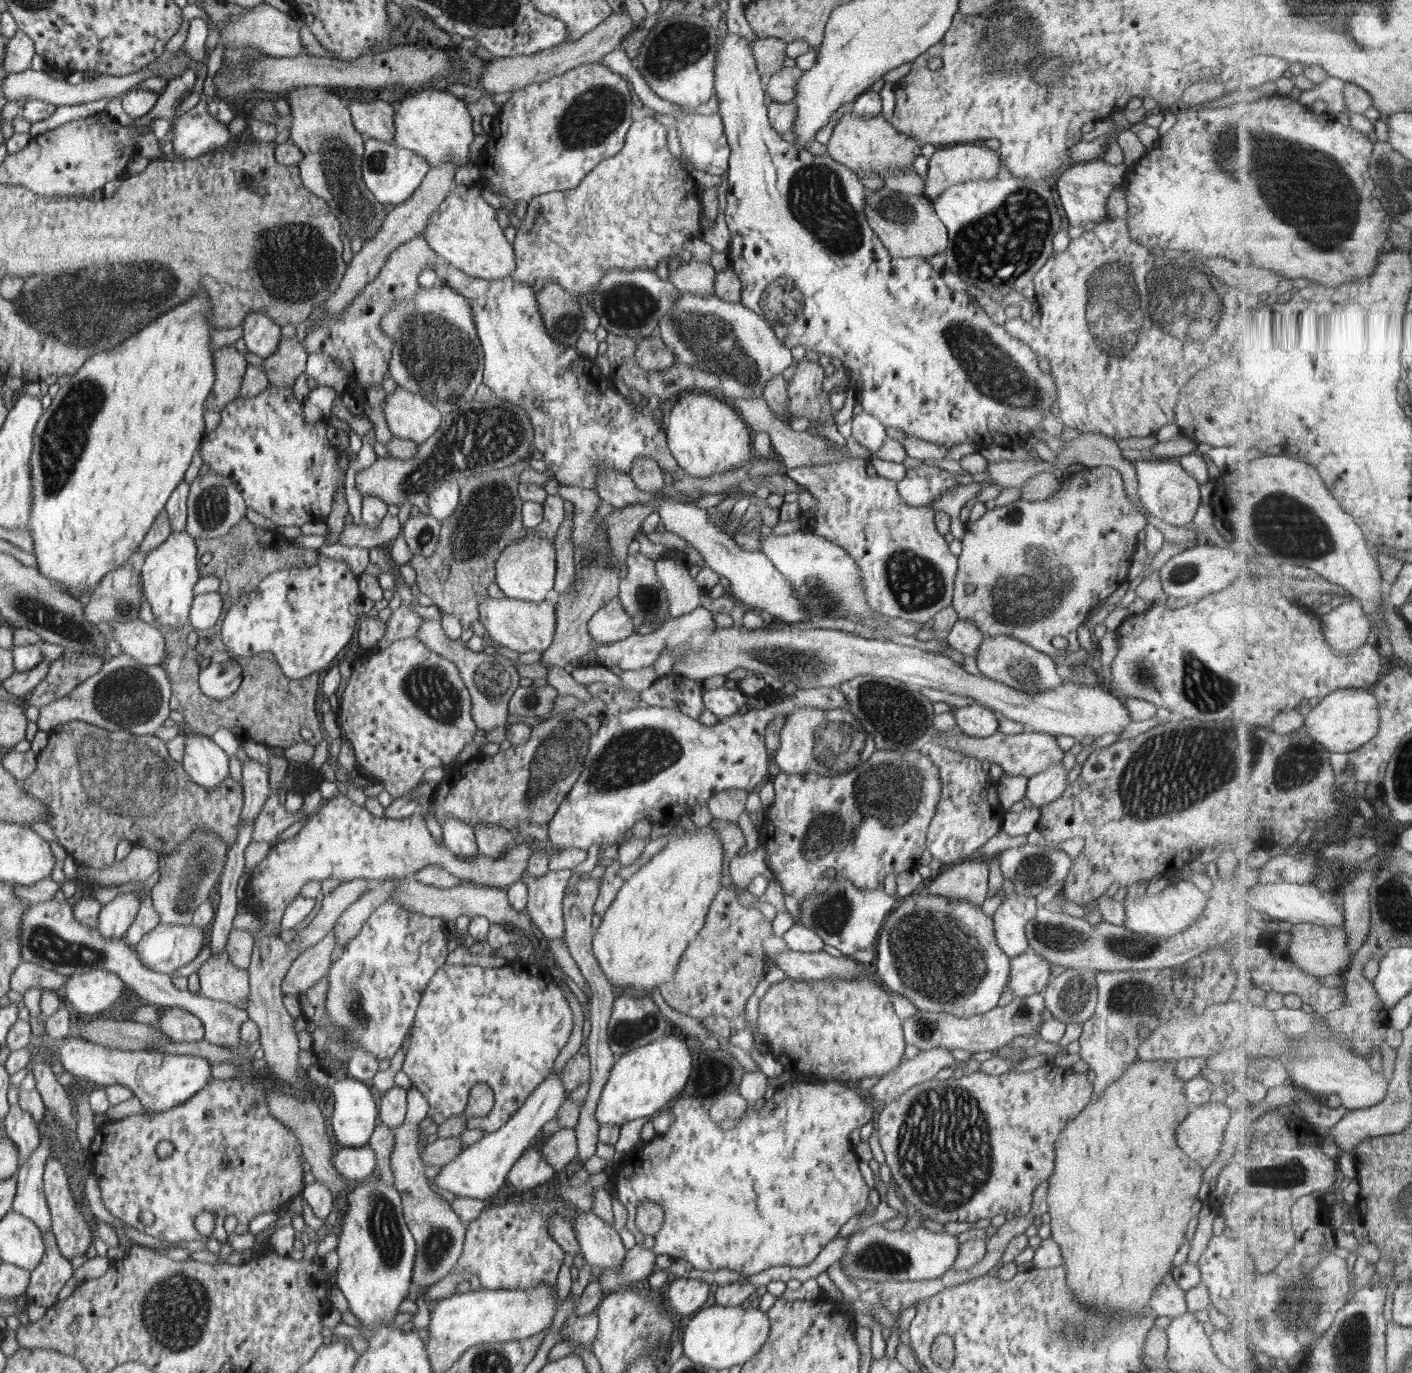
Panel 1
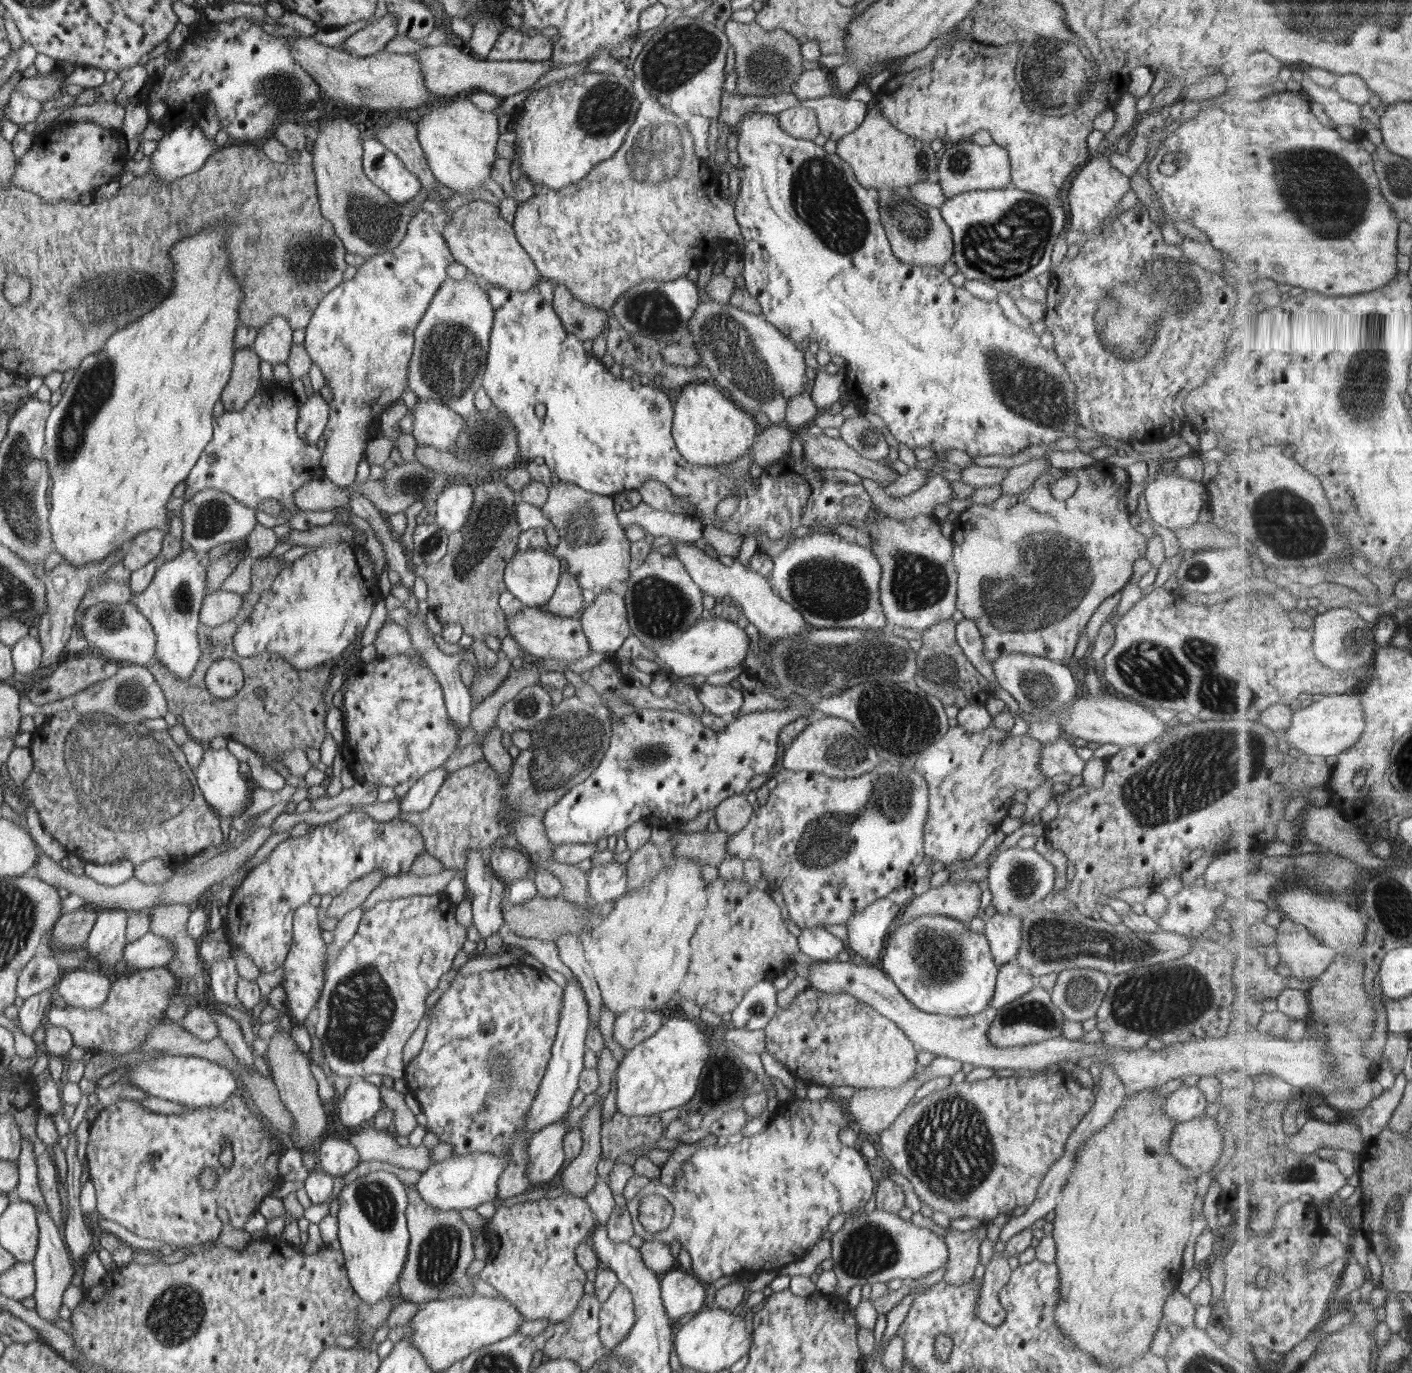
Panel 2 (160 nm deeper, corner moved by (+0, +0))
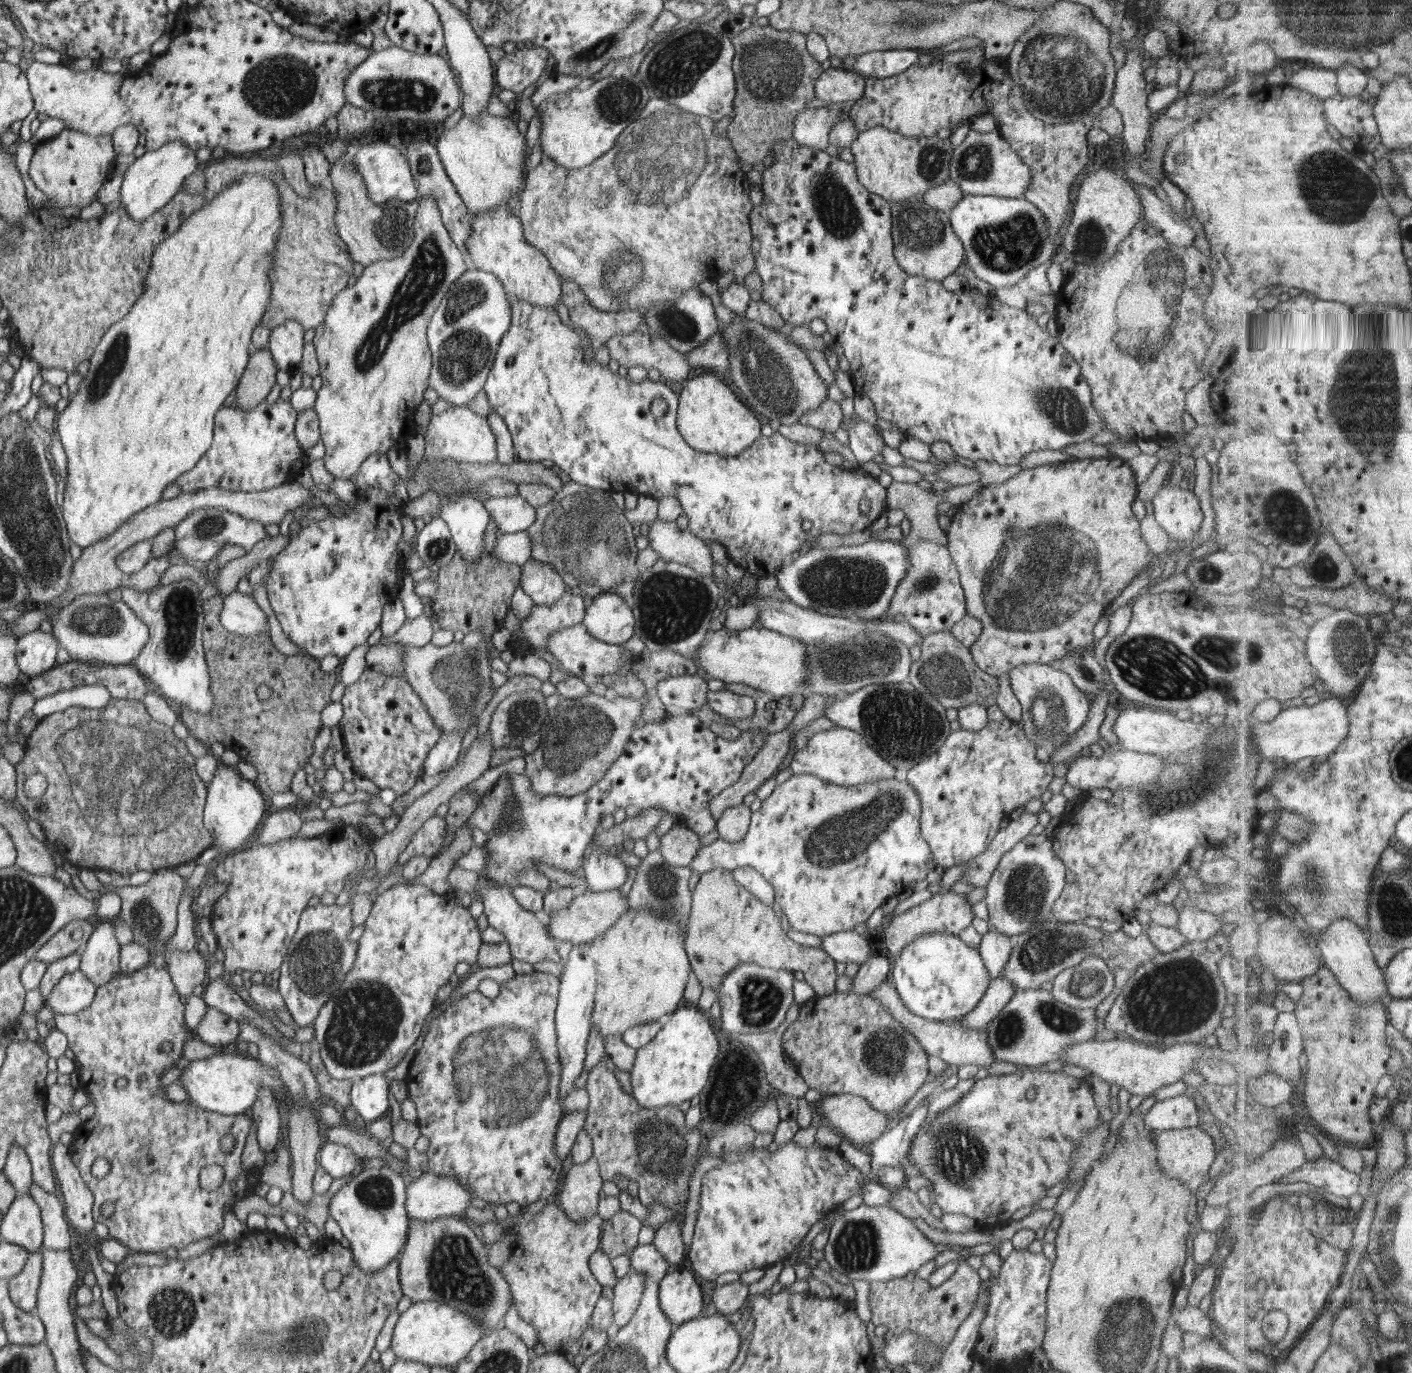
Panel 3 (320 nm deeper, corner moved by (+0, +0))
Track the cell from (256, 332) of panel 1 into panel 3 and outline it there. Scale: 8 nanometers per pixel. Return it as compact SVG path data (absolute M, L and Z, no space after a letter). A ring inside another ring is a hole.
M288 318L271 329L269 344L276 366L284 372L292 372L296 364L303 360L303 348L306 344L306 329L294 319Z

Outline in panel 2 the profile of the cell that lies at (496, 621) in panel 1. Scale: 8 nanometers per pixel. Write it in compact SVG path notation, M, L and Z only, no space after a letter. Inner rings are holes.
M524 606L520 613L506 618L506 626L508 626L508 635L517 641L524 653L532 654L540 659L574 663L590 655L586 636L576 617L560 617L548 613L544 607Z

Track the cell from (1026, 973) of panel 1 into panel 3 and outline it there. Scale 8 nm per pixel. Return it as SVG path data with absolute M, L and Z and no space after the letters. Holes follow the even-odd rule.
M1000 976L991 979L976 1008L960 1018L959 1024L978 1030L987 1028L992 1019L996 1018L996 1015L1008 1004L1015 992L1015 986L1007 978Z

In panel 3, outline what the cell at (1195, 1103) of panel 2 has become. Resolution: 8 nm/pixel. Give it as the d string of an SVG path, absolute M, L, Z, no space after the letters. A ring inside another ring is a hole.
M1188 1094L1156 1101L1144 1115L1145 1127L1155 1131L1197 1127L1200 1125L1198 1106L1199 1100Z

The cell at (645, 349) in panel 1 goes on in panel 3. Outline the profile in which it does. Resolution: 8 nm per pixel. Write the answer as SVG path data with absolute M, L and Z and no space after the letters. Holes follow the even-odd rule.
M722 333L713 334L702 346L694 348L686 355L690 366L712 368L718 374L729 370L729 348Z

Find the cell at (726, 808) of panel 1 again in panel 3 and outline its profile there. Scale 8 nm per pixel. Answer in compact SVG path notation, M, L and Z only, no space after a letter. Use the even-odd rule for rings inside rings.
M744 804L727 808L717 820L719 838L738 842L746 836L751 823L750 807Z

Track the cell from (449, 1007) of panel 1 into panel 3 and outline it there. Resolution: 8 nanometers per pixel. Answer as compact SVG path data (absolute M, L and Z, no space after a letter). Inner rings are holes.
M534 971L532 974L515 974L512 979L501 984L499 994L495 998L488 998L477 989L466 994L460 1001L452 1003L438 1018L434 1019L429 1031L422 1042L423 1046L415 1054L409 1071L404 1079L408 1086L409 1099L416 1103L418 1111L417 1126L421 1135L430 1140L428 1148L428 1172L438 1176L455 1176L471 1192L473 1198L480 1198L489 1203L506 1204L516 1202L524 1206L540 1200L552 1199L552 1194L558 1186L562 1160L554 1152L558 1123L565 1115L565 1110L558 1104L557 1084L561 1080L561 1062L557 1045L557 1030L555 1012L560 988L560 979L551 973Z

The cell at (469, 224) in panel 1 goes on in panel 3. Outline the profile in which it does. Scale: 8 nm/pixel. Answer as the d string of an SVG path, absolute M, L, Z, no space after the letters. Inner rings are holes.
M508 205L497 206L490 210L481 210L480 213L476 215L476 221L471 223L472 232L466 241L467 251L476 269L495 274L502 281L503 287L509 297L532 303L534 306L554 308L561 299L562 280L560 276L552 270L548 258L544 257L544 254L540 254L541 250L530 245L529 242L525 240L520 217L511 215L509 211L510 208Z

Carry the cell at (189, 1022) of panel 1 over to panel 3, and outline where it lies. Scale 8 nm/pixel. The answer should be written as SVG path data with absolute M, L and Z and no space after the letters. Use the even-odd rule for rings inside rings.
M207 1007L205 1017L194 1029L194 1037L211 1047L235 1047L242 1027L224 1011Z

